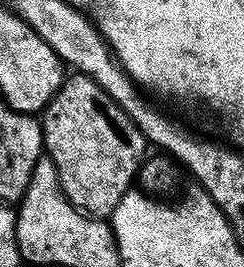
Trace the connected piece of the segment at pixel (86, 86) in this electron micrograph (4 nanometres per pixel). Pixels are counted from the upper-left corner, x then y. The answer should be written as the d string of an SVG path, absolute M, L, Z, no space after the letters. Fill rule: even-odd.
M85 75L67 76L58 93L46 104L40 120L44 153L56 167L62 194L85 214L99 219L110 218L120 199L131 192L133 185L130 184L135 184L139 168L148 153L148 142L136 123L132 123L122 108L93 79Z

